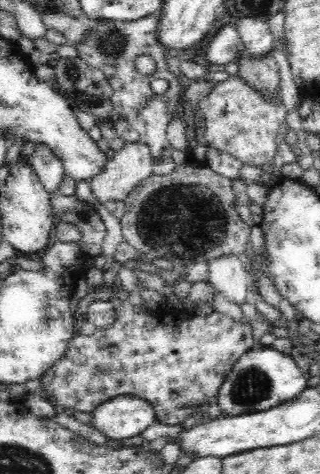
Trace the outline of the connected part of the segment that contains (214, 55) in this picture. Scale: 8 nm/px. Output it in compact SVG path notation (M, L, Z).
M236 22L224 25L211 38L203 60L214 65L226 65L237 58L237 42L240 41Z

